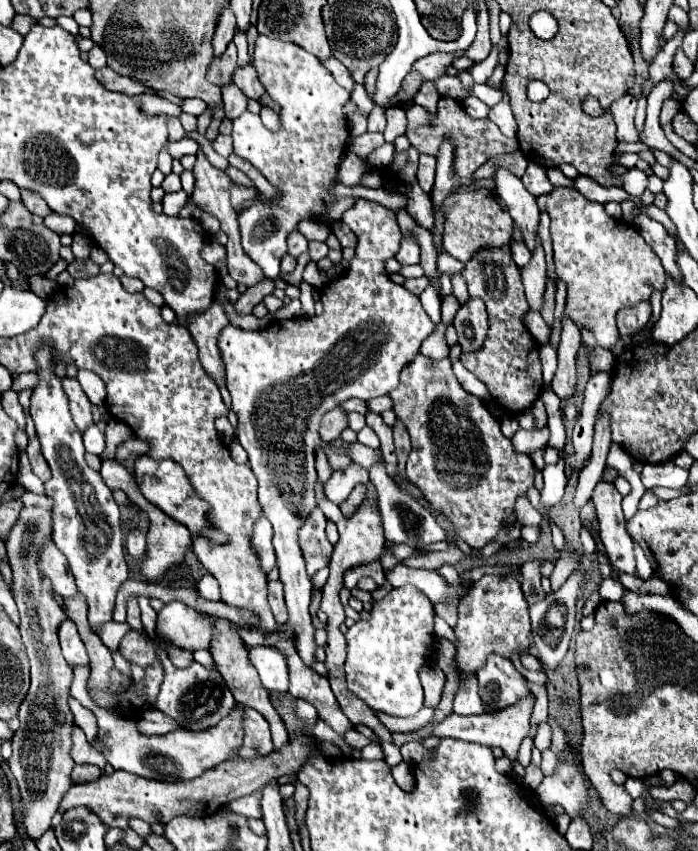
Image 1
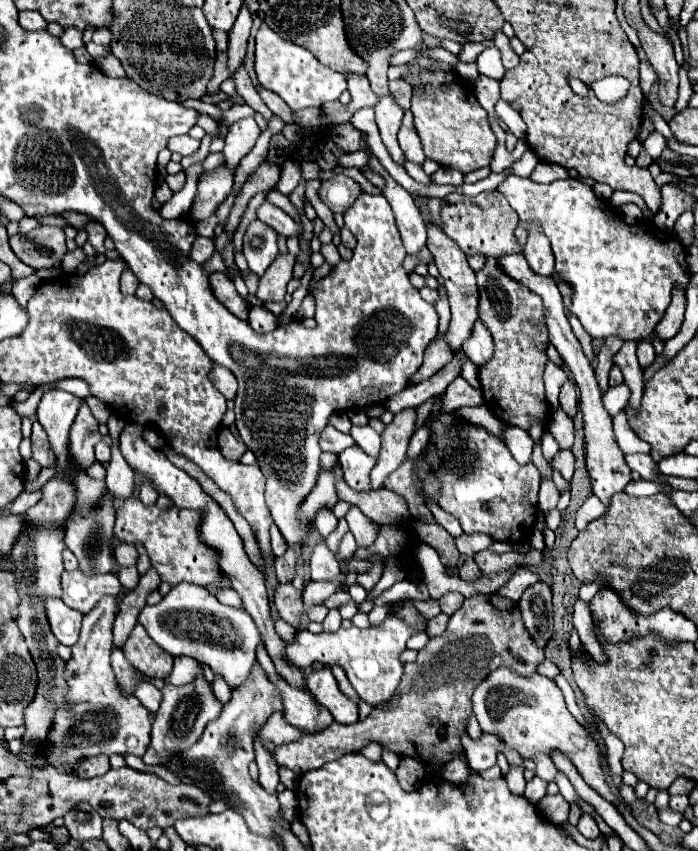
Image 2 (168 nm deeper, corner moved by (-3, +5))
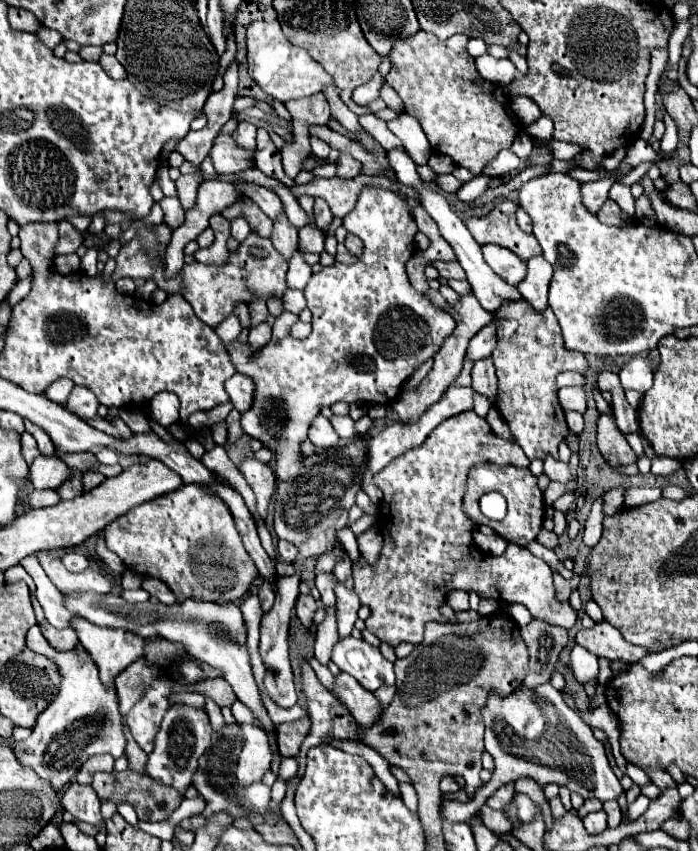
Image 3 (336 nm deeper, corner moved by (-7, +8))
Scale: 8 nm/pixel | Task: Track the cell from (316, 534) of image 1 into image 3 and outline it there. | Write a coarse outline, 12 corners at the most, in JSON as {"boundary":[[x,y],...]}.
{"boundary":[[333,571],[315,577],[323,605],[335,605],[337,579]]}

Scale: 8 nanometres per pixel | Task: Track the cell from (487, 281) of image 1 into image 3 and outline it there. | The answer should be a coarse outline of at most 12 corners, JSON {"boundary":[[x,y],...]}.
{"boundary":[[551,307],[495,311],[497,411],[529,459],[567,433],[561,371],[583,373]]}

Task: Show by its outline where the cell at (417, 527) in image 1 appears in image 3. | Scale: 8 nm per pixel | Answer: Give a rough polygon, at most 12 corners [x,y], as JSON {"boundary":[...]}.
{"boundary":[[351,417],[331,419],[335,431],[347,441],[359,439]]}

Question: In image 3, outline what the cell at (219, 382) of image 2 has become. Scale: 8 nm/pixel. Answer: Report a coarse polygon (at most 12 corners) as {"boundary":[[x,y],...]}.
{"boundary":[[235,373],[225,391],[239,413],[253,401],[253,381]]}

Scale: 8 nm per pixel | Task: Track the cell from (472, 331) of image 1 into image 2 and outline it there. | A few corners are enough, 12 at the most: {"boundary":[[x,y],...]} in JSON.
{"boundary":[[477,320],[463,350],[477,368],[493,356],[493,340]]}

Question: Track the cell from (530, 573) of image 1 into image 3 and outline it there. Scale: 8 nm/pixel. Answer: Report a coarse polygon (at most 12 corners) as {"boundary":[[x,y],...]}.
{"boundary":[[533,619],[521,627],[531,655],[523,685],[551,679],[567,629]]}

